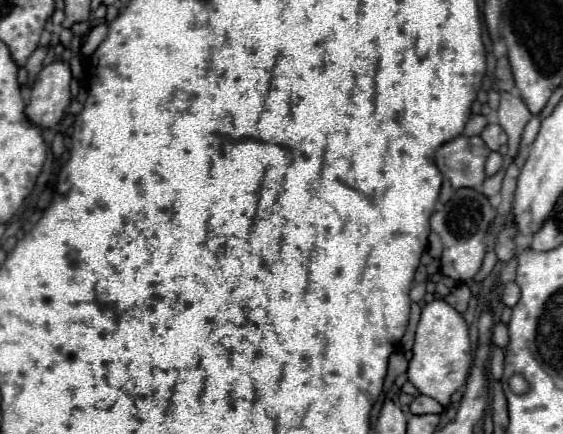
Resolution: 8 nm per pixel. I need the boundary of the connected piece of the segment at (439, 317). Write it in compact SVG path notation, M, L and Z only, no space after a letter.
M435 299L427 303L421 311L421 321L415 333L413 357L409 361L407 377L417 387L421 395L437 399L443 407L451 405L451 395L465 385L471 371L471 345L469 345L469 329L461 313L457 313L443 299Z

